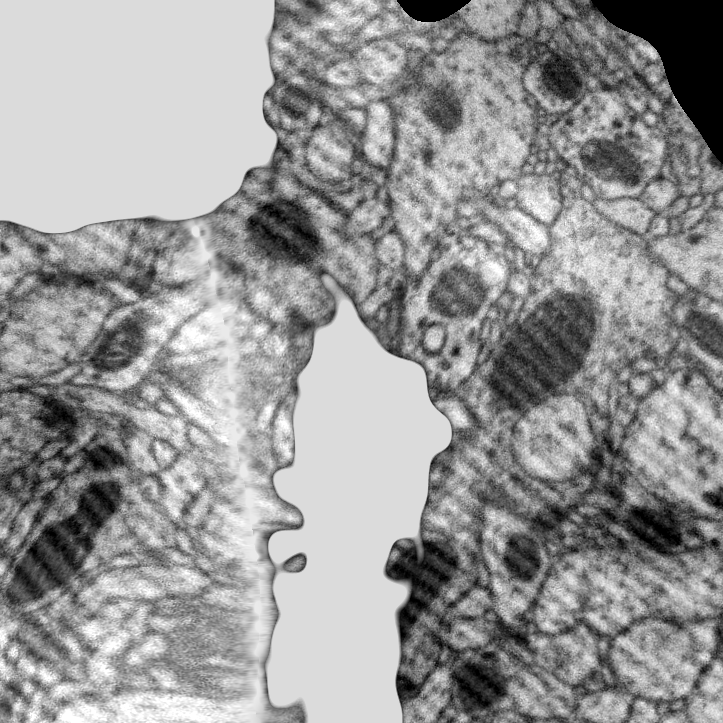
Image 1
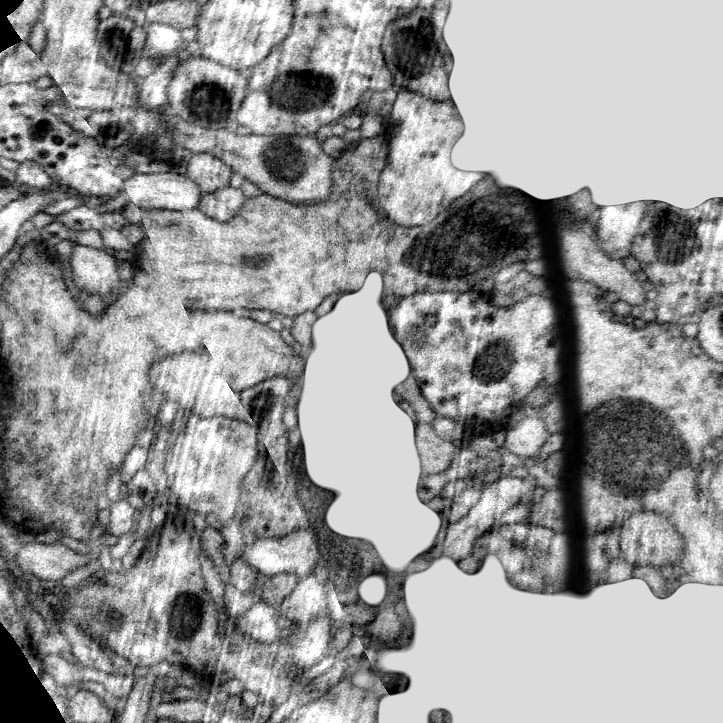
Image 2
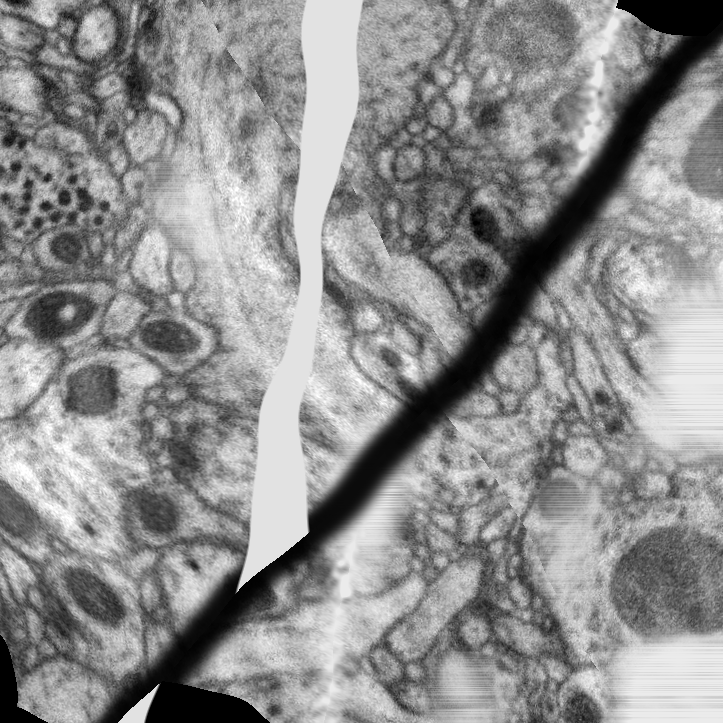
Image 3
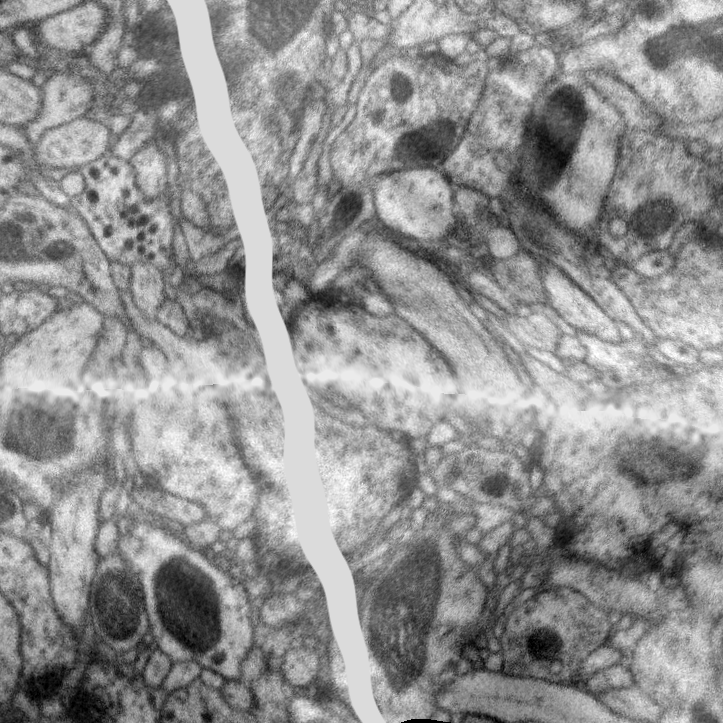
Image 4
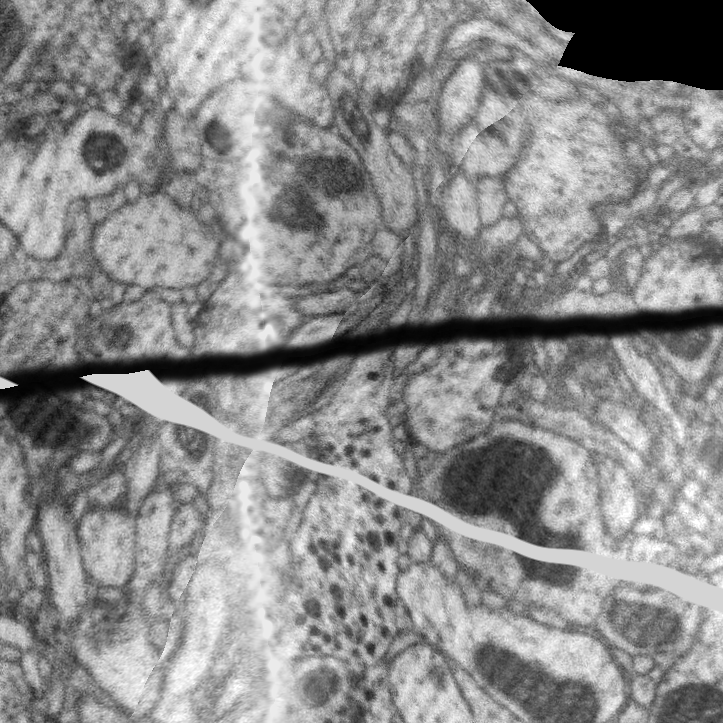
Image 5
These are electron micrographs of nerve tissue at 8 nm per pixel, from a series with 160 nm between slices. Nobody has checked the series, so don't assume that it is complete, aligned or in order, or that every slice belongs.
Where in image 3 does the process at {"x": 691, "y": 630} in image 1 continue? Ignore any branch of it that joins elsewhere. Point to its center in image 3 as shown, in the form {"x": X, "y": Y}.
{"x": 0, "y": 383}

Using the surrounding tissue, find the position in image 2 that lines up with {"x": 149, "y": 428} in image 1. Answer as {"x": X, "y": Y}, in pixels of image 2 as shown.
{"x": 266, "y": 607}

